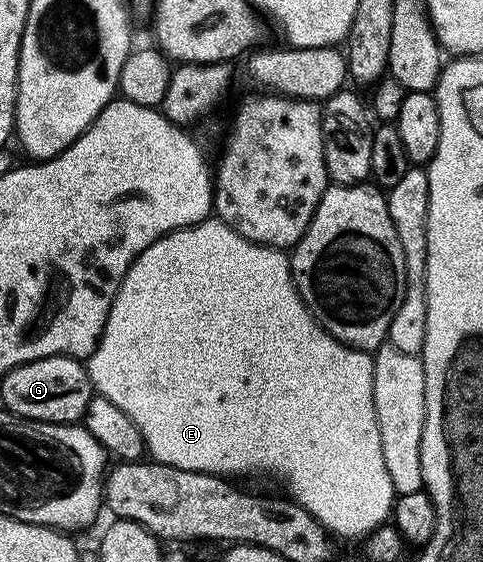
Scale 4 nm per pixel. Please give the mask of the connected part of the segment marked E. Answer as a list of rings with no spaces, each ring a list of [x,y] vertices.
[[[204,221],[195,227],[172,231],[135,258],[134,265],[127,270],[127,276],[115,294],[99,347],[89,357],[92,388],[113,401],[113,405],[117,405],[117,409],[121,409],[121,413],[125,413],[133,425],[137,425],[146,454],[154,462],[220,477],[272,475],[277,482],[287,486],[286,494],[305,508],[332,536],[359,540],[388,522],[397,498],[393,481],[389,481],[389,469],[385,469],[385,457],[381,449],[381,433],[373,401],[371,364],[368,352],[338,343],[315,320],[299,296],[291,276],[291,260],[282,250],[250,243],[232,227],[226,227],[218,221]]]

